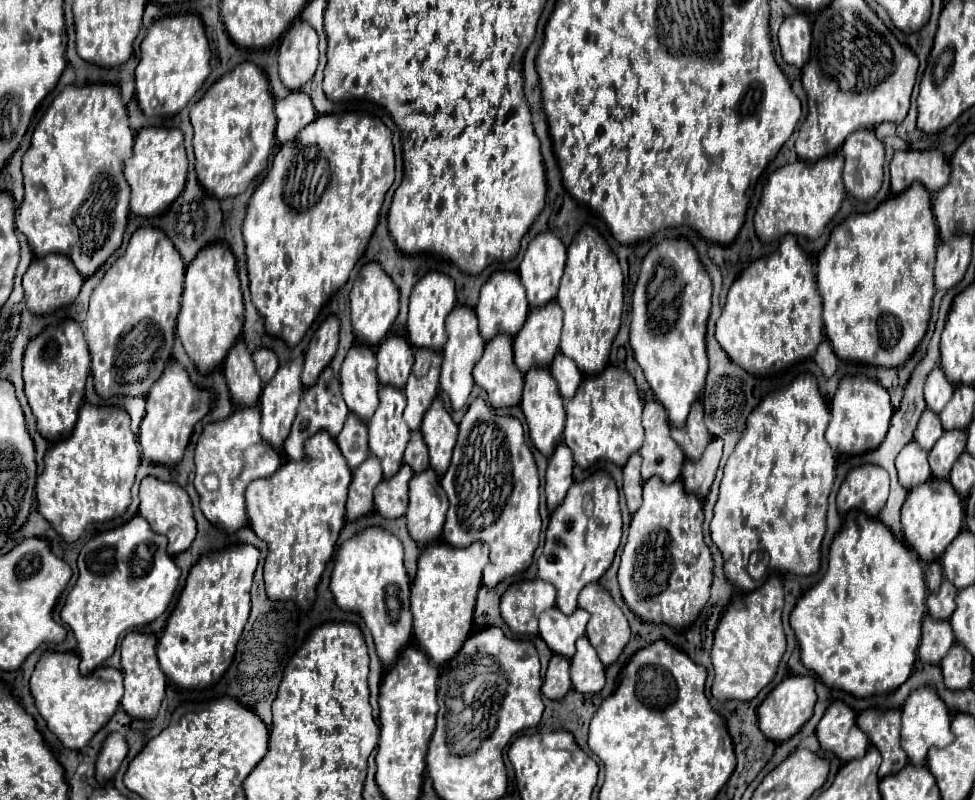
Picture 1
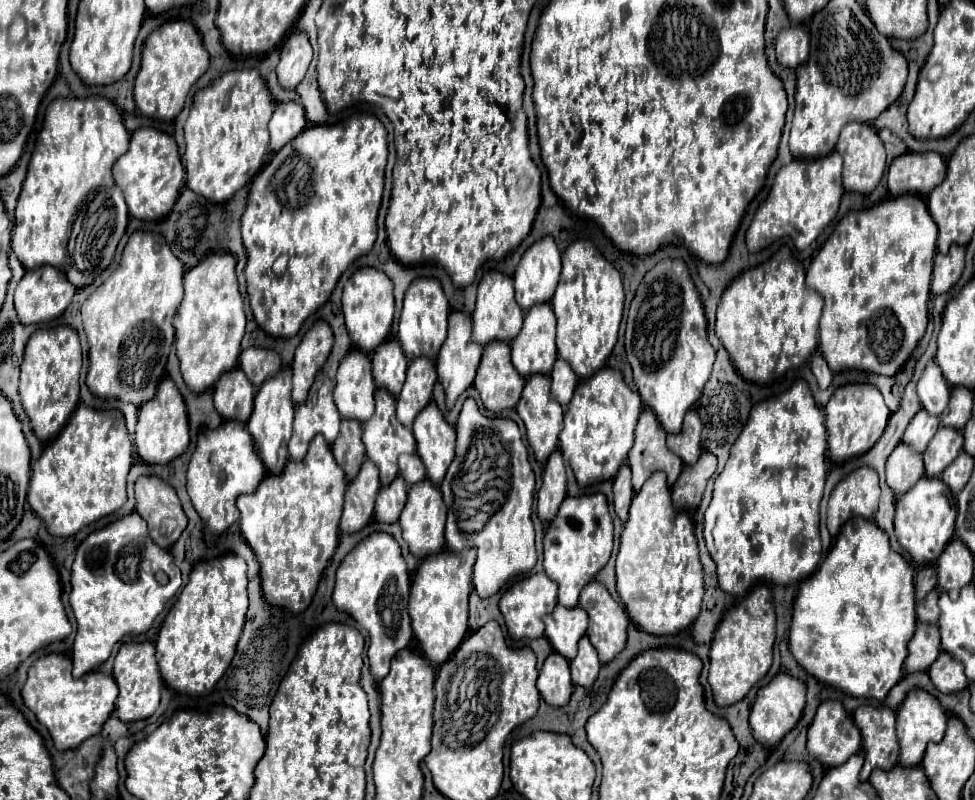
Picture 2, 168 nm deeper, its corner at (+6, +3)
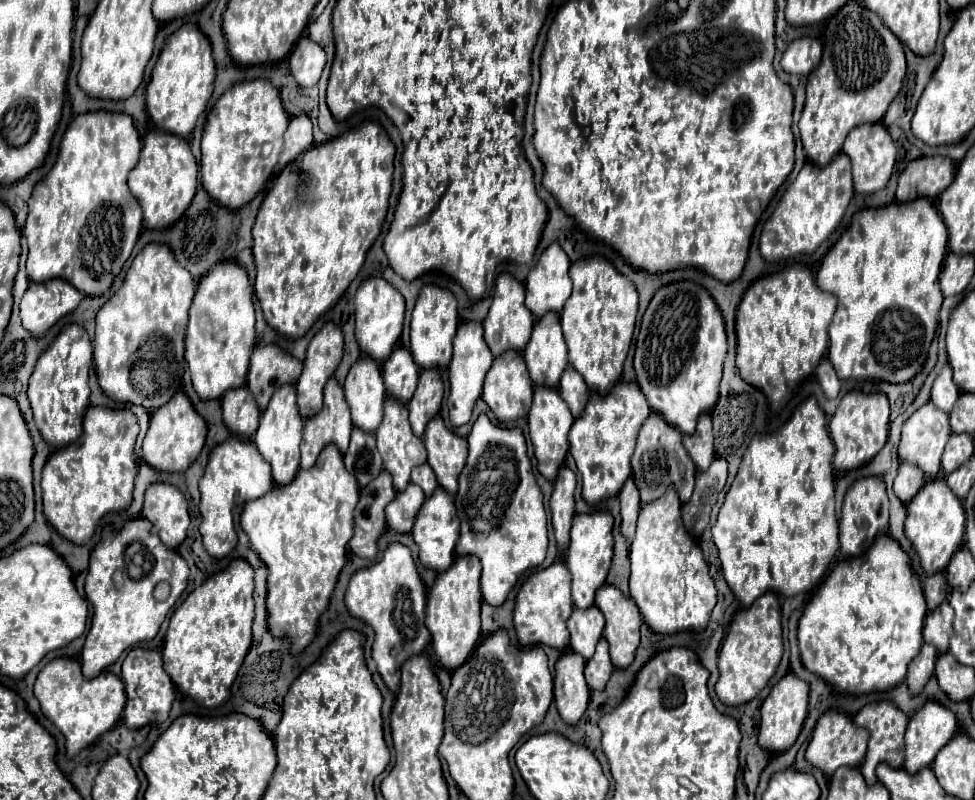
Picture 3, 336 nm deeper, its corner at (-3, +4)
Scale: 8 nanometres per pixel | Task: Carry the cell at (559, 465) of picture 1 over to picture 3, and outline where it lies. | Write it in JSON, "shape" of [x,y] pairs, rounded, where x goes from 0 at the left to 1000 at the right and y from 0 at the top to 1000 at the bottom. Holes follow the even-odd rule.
{"shape":[[[576,584],[568,601],[568,616],[564,621],[568,669],[570,669],[572,689],[576,694],[585,681],[585,661],[589,646],[589,614],[591,614],[591,594],[587,586]]]}

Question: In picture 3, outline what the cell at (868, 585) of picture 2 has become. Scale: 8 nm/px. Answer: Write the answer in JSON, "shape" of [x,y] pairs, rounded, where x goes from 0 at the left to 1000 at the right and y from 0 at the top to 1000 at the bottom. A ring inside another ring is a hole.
{"shape":[[[903,669],[886,696],[859,704],[827,756],[818,781],[823,829],[862,866],[888,869],[894,864],[911,864],[927,851],[931,829],[944,816],[948,804],[948,769],[948,741],[942,721],[931,706],[931,694],[927,694],[923,681],[915,679],[911,669]]]}

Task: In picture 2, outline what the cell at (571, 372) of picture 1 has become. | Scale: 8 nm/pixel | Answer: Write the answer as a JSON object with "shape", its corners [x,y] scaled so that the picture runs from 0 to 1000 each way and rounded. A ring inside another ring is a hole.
{"shape":[[[571,448],[569,455],[567,455],[567,463],[563,468],[565,473],[565,490],[567,495],[577,505],[582,508],[588,490],[590,490],[590,483],[592,483],[592,470],[590,465],[586,463],[586,458],[577,450],[577,448]]]}

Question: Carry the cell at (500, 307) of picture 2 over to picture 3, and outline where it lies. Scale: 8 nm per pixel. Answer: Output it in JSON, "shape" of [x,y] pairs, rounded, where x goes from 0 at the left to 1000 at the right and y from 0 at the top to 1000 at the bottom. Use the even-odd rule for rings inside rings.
{"shape":[[[513,344],[509,349],[507,374],[505,374],[501,396],[496,401],[496,424],[498,424],[505,444],[513,446],[519,439],[537,439],[537,434],[542,431],[542,424],[546,419],[546,409],[548,409],[548,396],[537,384],[537,354],[529,351],[525,344]]]}

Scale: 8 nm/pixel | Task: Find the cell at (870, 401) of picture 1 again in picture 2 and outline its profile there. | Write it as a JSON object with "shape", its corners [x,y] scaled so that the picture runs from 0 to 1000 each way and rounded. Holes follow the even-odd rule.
{"shape":[[[873,478],[873,480],[861,483],[846,508],[846,530],[848,530],[848,543],[850,543],[848,558],[850,558],[852,575],[867,578],[875,570],[881,570],[893,563],[895,555],[906,543],[912,518],[914,515],[906,503],[904,490],[895,480]]]}

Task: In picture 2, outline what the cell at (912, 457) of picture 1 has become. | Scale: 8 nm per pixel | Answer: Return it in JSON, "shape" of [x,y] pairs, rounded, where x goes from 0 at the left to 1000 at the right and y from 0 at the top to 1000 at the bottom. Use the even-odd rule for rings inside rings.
{"shape":[[[922,553],[910,575],[910,590],[908,590],[908,598],[914,613],[920,620],[924,620],[932,610],[936,610],[947,593],[949,593],[949,585],[947,585],[945,568],[932,560],[930,555]]]}

